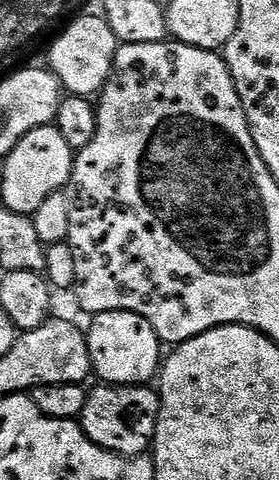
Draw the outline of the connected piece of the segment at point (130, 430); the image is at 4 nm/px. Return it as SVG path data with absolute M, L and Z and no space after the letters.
M98 385L87 392L81 426L97 445L115 455L142 455L154 444L159 420L159 393L151 385Z

